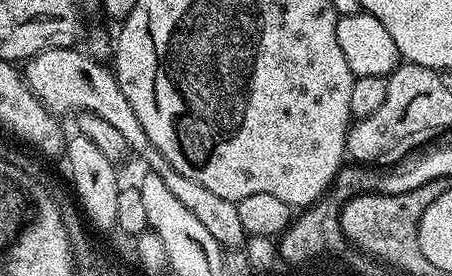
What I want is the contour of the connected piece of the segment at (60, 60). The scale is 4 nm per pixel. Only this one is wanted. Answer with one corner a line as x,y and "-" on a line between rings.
75,46
50,48
44,52
38,52
26,61
27,85
31,87
33,94
37,94
39,101
50,112
56,114
64,114
63,112
86,113
88,116
105,118
105,122
109,122
109,126
116,128
125,137
128,149
134,155
136,152
147,163
146,167
159,175
161,182
165,182
165,186
169,186
173,198
177,198
177,202
181,202
181,206
185,206
189,210
193,210
193,214
197,214
201,226
205,226
205,230
209,230
209,234
213,234
213,238
217,238
217,242
223,245
224,249
243,248
248,234
245,226
241,226
241,217
237,214
236,201
220,198
219,195
213,194
213,190
205,190
205,186
201,186
201,182
193,182
193,178
185,178
185,174
177,174
177,170
173,170
173,166
169,166
165,154
161,154
161,150
157,150
157,146
153,146
153,142
145,134
145,129
137,120
133,106
129,106
129,98
125,98
125,90
121,90
114,71
108,65
106,68
102,59
96,58
86,51
84,51
85,53
78,52
77,49
78,47

